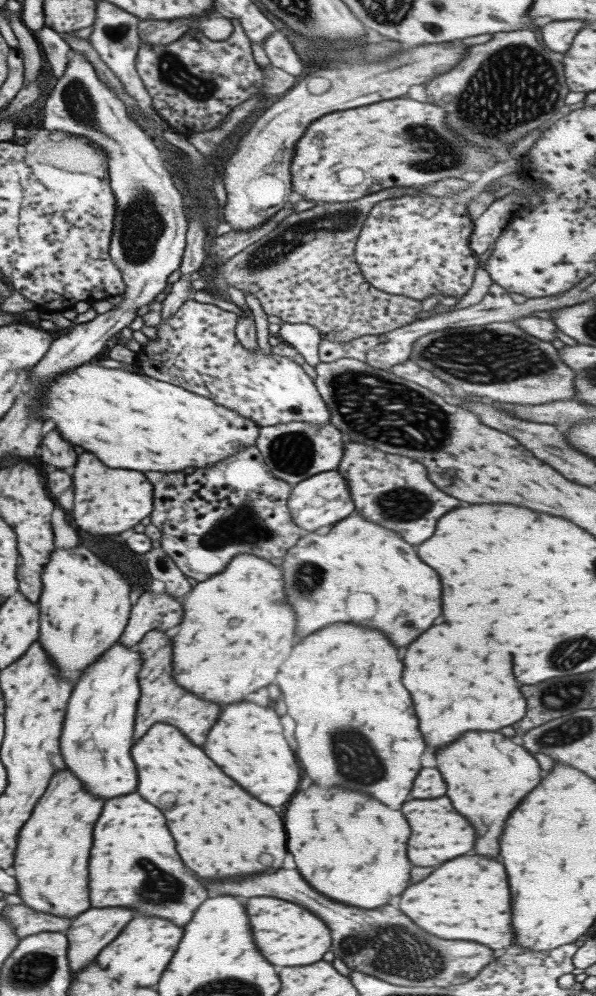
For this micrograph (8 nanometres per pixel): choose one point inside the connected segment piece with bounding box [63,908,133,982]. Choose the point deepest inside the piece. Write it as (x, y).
(88, 933)

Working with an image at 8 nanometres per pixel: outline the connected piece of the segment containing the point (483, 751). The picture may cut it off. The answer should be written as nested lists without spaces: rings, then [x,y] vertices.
[[[467,732],[453,744],[441,748],[441,752],[435,752],[435,760],[437,770],[447,784],[447,798],[451,800],[451,806],[465,816],[465,820],[469,820],[477,832],[477,854],[497,858],[497,836],[501,834],[503,820],[541,780],[537,762],[521,746],[497,732]]]

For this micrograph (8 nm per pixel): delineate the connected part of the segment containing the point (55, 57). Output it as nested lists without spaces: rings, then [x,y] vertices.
[[[45,25],[35,32],[34,37],[41,46],[41,52],[49,64],[53,76],[58,79],[64,73],[70,54],[69,46],[58,32]]]

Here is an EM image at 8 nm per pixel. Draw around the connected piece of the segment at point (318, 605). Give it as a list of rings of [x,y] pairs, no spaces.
[[[357,512],[324,531],[307,531],[285,552],[280,567],[285,580],[283,588],[287,588],[287,602],[297,616],[297,638],[333,622],[351,622],[381,630],[387,638],[391,636],[391,644],[398,649],[425,632],[441,614],[441,586],[433,568],[417,560],[413,546],[397,533],[369,522]]]

